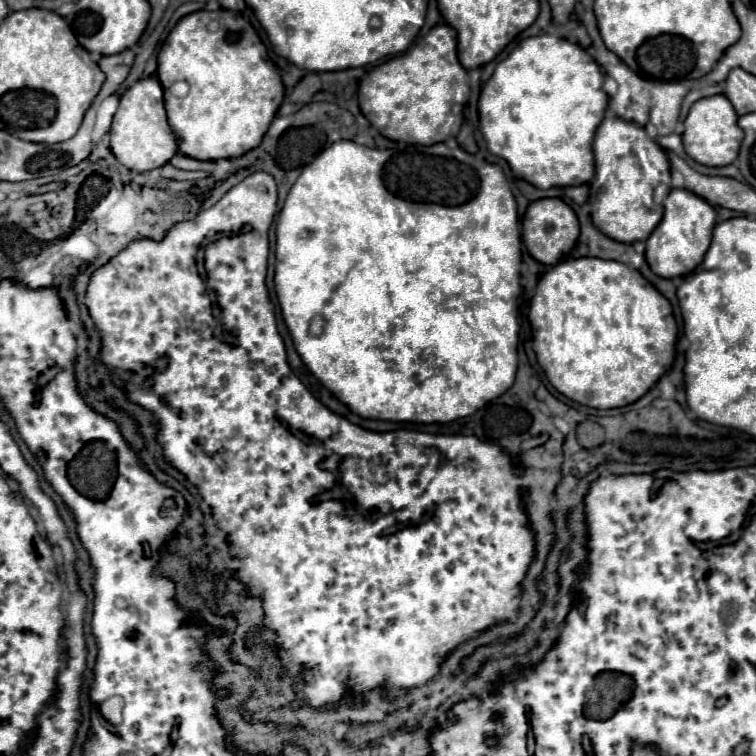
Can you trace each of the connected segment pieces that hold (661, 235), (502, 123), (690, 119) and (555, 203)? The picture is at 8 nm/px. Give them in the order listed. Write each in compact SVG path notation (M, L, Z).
M671 190L663 202L665 214L653 234L647 238L645 258L651 270L661 278L677 278L693 272L711 244L711 234L717 224L717 212L689 190Z
M543 34L543 36L529 36L525 40L519 42L519 46L505 58L497 64L493 76L485 82L483 90L481 90L481 96L479 96L479 128L481 128L481 134L487 142L487 148L491 154L499 156L499 158L505 158L509 162L509 166L512 172L515 172L515 177L518 179L527 180L529 184L537 186L537 188L553 188L553 186L581 186L581 184L587 184L593 176L595 176L595 164L593 164L593 136L595 136L595 130L597 126L601 124L603 120L603 114L605 114L605 108L607 108L607 94L603 90L603 72L599 68L599 64L579 46L579 44L573 44L569 40L563 40L563 38L555 38L551 34Z
M725 96L701 98L691 106L685 118L683 146L685 146L685 152L695 162L705 166L727 166L737 158L741 140L743 140L743 132L737 124L737 114Z
M541 198L529 204L523 216L523 242L529 254L541 264L557 264L567 256L579 238L579 220L561 198Z

